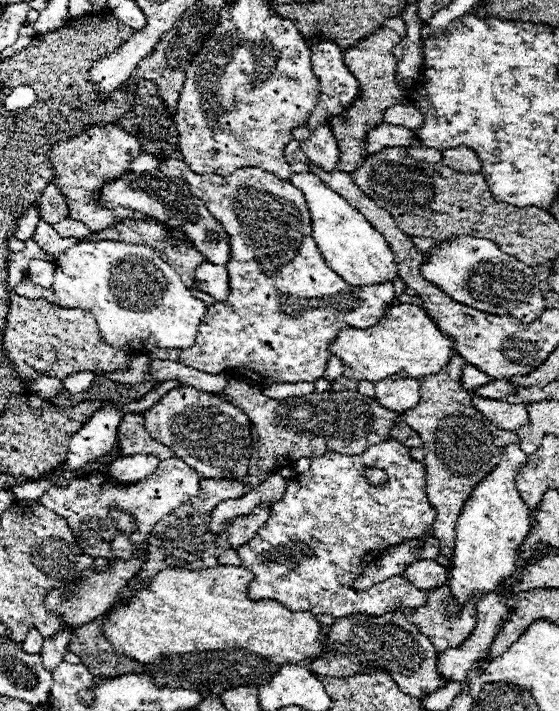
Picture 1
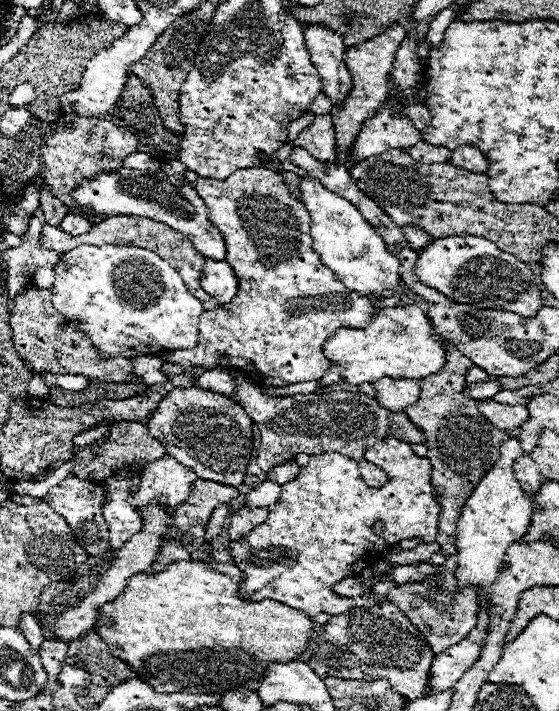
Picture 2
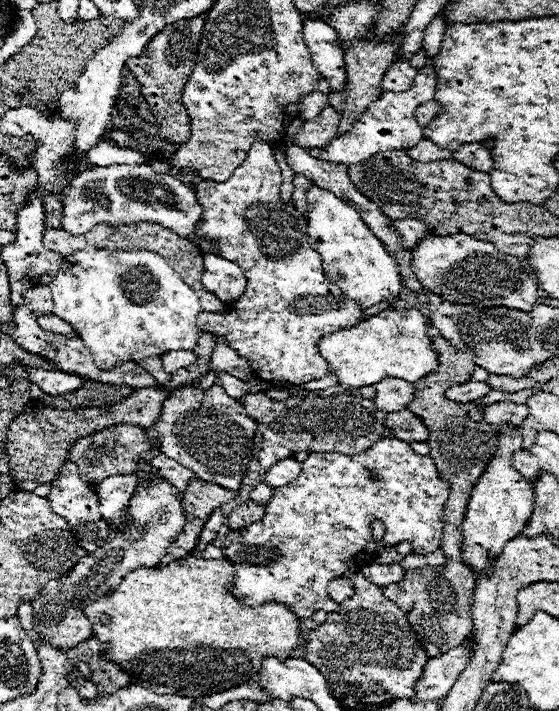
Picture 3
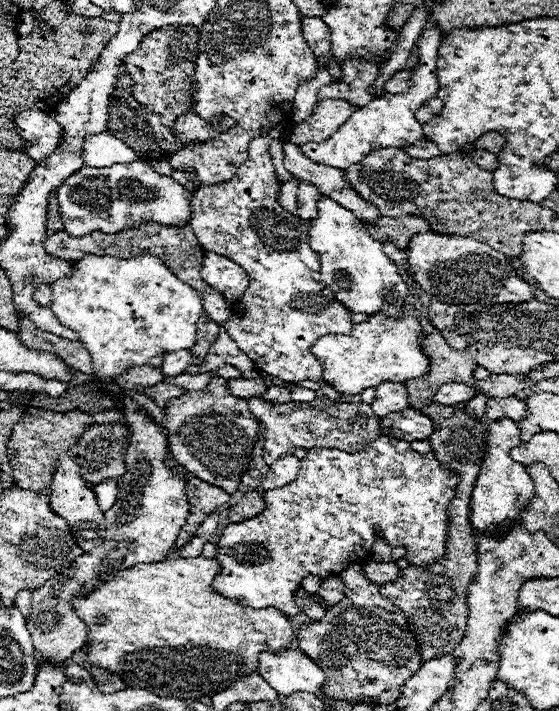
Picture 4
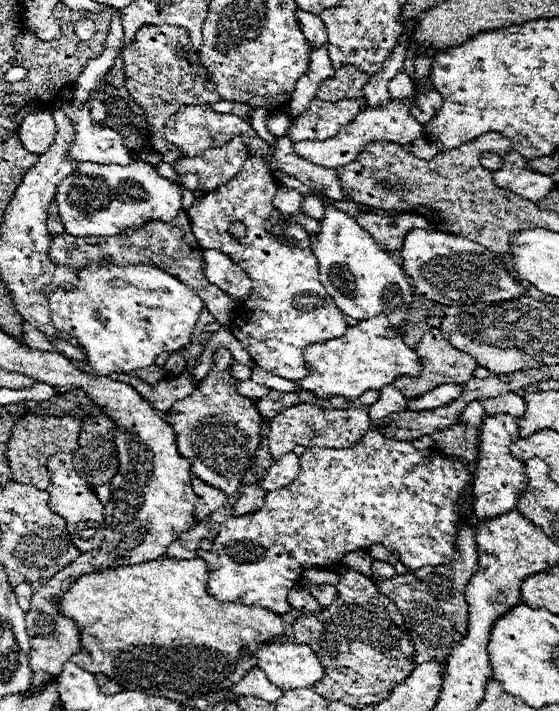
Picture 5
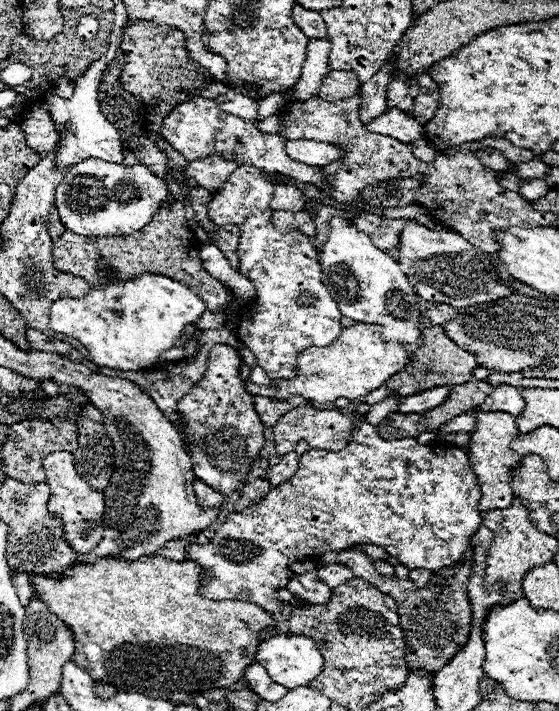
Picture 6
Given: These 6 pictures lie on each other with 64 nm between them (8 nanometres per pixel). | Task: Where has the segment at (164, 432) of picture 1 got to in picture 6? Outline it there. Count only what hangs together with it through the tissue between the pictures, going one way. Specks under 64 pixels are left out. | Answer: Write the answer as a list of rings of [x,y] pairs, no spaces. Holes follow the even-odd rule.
[[[226,344],[214,346],[204,378],[178,404],[178,420],[184,424],[180,432],[186,436],[184,446],[192,456],[194,476],[212,484],[212,488],[220,488],[224,496],[230,496],[244,482],[250,462],[258,458],[264,446],[264,426],[254,410],[252,396],[244,390],[244,380],[238,374],[240,362],[234,348]]]

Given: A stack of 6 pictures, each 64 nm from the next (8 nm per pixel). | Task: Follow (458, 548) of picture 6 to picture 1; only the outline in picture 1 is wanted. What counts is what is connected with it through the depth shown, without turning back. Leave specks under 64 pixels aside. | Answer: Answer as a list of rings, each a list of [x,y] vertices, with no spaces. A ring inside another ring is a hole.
[[[392,438],[370,446],[358,456],[328,452],[320,458],[312,458],[312,466],[308,471],[300,476],[294,476],[288,482],[284,498],[270,504],[270,516],[266,524],[256,532],[256,536],[244,546],[236,548],[242,566],[252,570],[256,576],[254,582],[248,586],[248,594],[254,600],[260,598],[278,600],[288,610],[308,610],[312,614],[330,614],[336,618],[352,614],[382,616],[384,612],[394,610],[402,612],[404,608],[418,608],[420,604],[424,604],[424,600],[427,600],[427,592],[405,581],[400,575],[377,583],[362,592],[356,592],[352,588],[352,582],[384,548],[424,536],[426,528],[434,524],[434,516],[436,512],[426,496],[424,462],[412,460],[410,450]],[[364,468],[384,470],[388,476],[386,484],[372,486],[364,476]]]

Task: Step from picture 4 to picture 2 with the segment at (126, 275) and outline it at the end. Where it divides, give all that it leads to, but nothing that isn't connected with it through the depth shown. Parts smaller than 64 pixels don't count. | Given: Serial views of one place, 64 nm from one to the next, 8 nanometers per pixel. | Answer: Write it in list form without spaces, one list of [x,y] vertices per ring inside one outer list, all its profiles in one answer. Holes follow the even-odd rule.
[[[82,244],[70,250],[68,254],[62,254],[60,264],[56,264],[54,272],[56,280],[54,286],[50,288],[54,308],[68,318],[78,316],[84,322],[82,330],[90,336],[92,344],[100,352],[136,358],[136,356],[154,356],[156,352],[194,348],[198,344],[198,318],[204,312],[204,308],[188,292],[180,274],[158,254],[136,246]]]

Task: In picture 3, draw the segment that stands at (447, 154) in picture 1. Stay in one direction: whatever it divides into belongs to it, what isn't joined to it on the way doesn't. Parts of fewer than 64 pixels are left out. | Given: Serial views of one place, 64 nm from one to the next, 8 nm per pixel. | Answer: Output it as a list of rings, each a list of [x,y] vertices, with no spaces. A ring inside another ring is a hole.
[[[462,144],[454,154],[454,160],[460,160],[462,164],[468,164],[468,168],[476,168],[480,172],[490,172],[494,162],[490,152],[482,144]]]

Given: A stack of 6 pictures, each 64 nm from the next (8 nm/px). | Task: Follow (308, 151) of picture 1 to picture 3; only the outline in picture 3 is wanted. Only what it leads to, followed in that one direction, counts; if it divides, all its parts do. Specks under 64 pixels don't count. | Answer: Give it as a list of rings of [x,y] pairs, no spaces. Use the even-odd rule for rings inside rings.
[[[328,104],[320,116],[314,120],[306,120],[296,134],[296,144],[302,148],[324,148],[336,136],[336,128],[340,124],[340,114]]]

